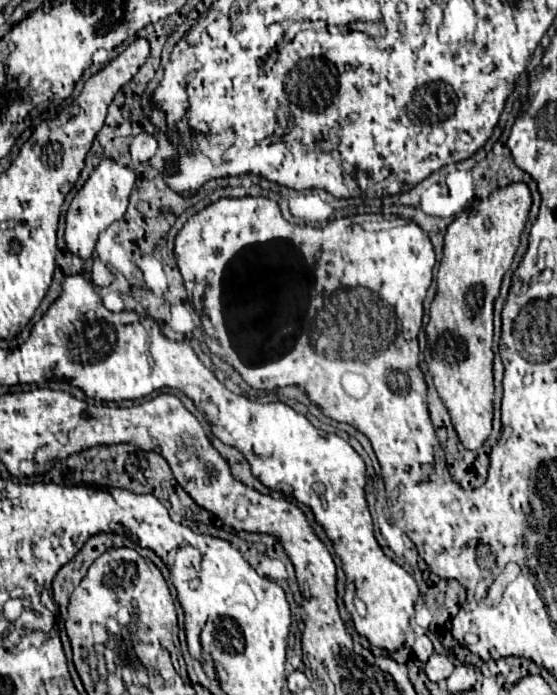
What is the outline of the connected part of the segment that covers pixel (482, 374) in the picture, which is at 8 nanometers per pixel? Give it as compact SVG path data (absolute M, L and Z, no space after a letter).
M523 182L509 184L495 190L489 198L477 202L463 210L445 232L443 258L437 272L437 294L429 308L427 334L427 366L433 376L439 398L451 414L453 428L461 444L469 450L477 450L491 434L493 420L493 300L499 294L503 274L509 270L515 250L519 246L519 236L527 224L531 208L531 192Z

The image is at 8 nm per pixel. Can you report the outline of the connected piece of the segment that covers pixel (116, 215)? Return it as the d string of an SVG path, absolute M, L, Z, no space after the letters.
M109 158L101 160L101 164L93 170L89 180L83 184L83 188L75 194L75 198L71 200L67 214L65 214L65 242L73 254L77 254L81 258L91 256L99 232L103 232L115 220L123 218L133 186L135 186L133 170L129 170L127 166L121 166Z

